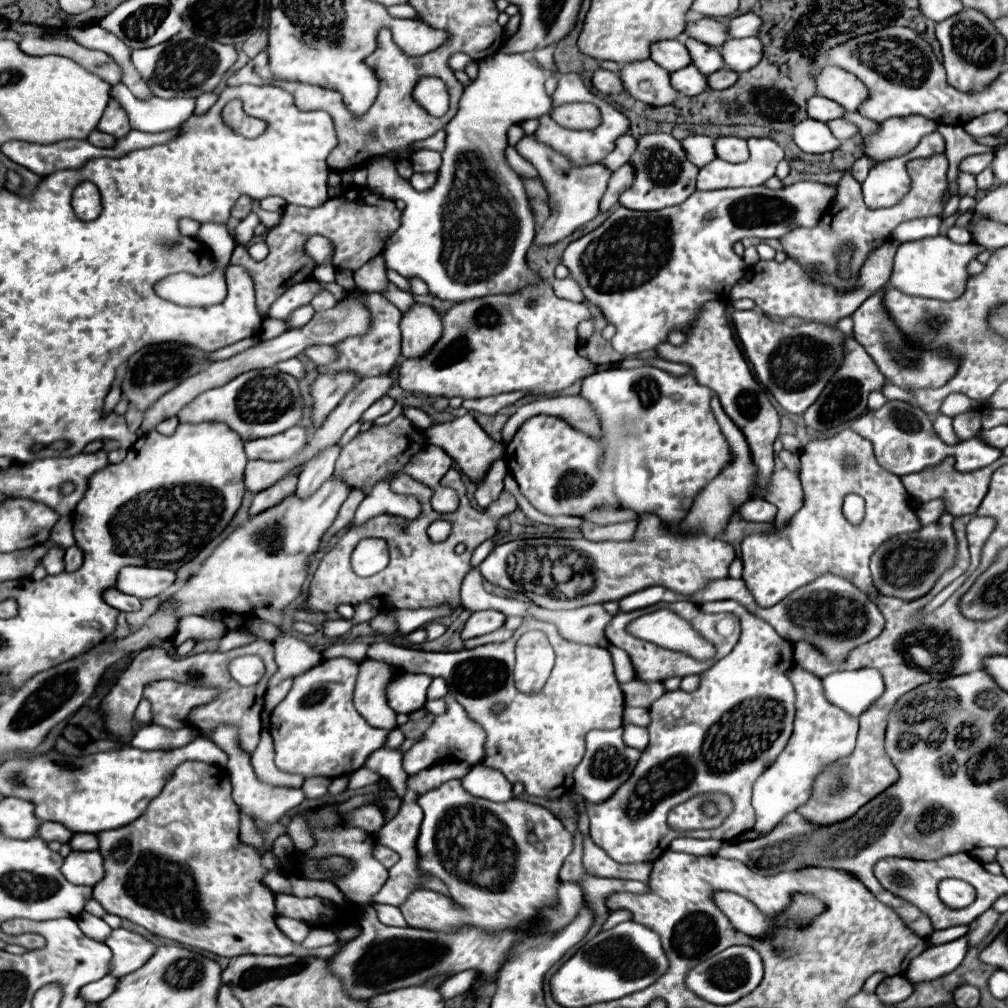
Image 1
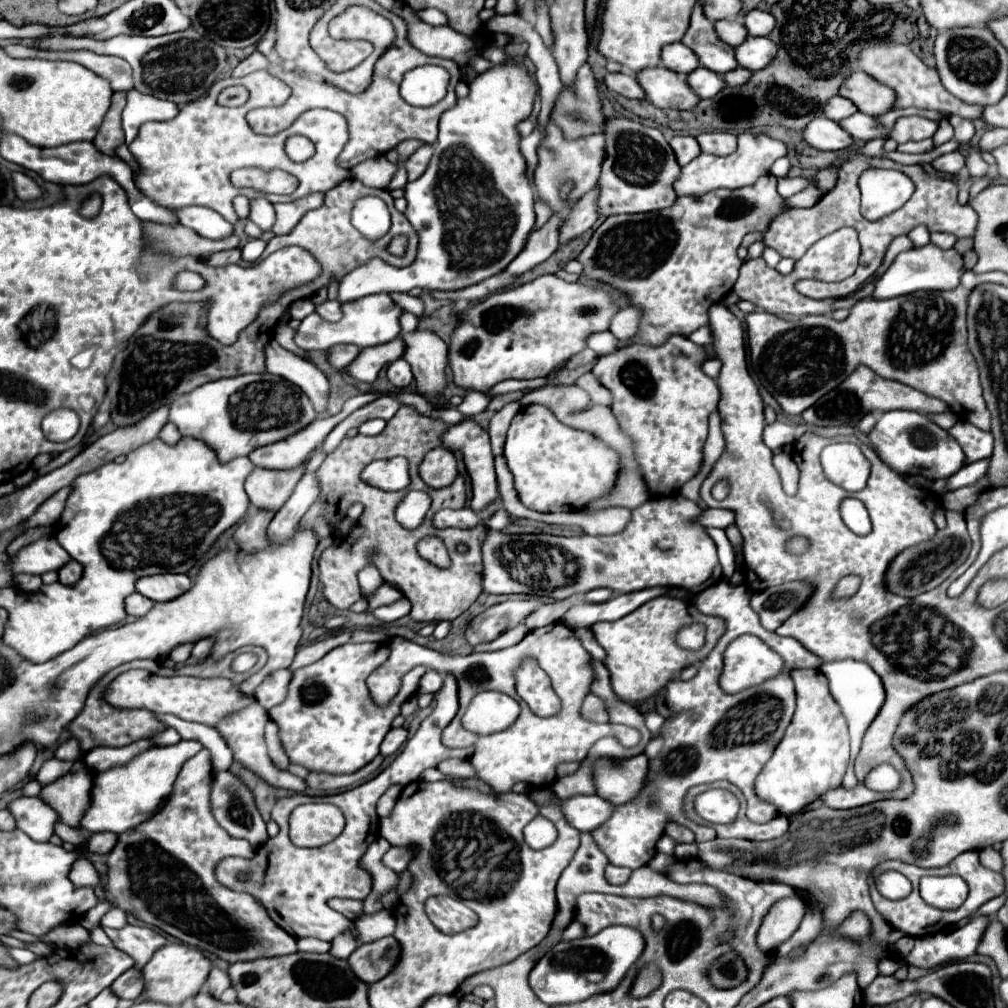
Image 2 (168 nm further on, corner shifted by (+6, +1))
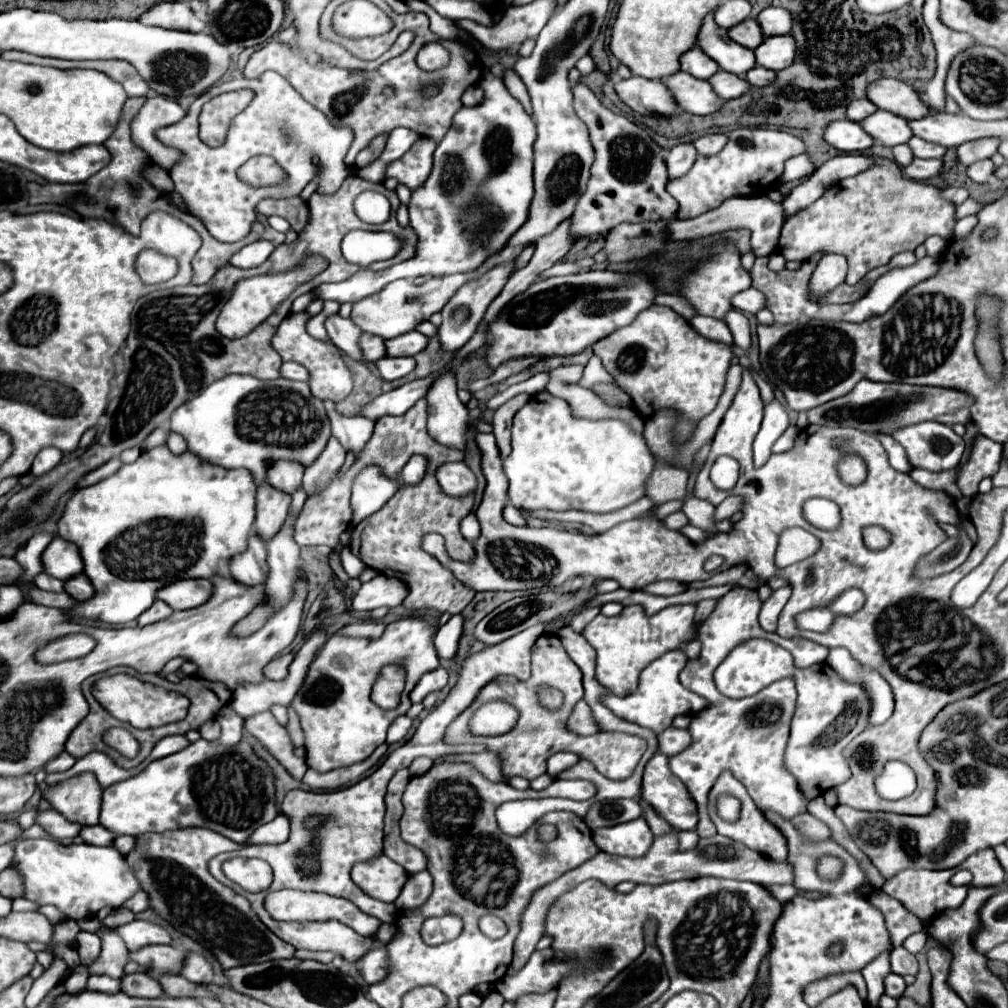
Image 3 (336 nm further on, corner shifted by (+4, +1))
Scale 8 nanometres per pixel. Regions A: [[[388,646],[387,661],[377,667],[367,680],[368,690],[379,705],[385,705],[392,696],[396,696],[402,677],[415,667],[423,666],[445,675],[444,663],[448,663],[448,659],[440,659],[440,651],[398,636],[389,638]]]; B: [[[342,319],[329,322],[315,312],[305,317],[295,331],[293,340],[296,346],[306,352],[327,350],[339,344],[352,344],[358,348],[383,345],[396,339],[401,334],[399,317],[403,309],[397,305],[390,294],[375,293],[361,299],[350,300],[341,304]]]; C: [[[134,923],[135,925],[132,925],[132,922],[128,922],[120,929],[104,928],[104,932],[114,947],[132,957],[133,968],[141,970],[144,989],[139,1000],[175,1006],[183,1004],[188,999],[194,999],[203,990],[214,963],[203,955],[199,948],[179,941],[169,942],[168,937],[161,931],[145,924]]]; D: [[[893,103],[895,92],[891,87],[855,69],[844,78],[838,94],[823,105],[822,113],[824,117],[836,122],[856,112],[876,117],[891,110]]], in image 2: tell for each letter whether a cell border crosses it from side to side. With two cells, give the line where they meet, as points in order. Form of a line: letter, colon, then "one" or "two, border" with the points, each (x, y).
A: one
B: one
C: two, border (169, 942), (164, 944), (140, 969)
D: two, border (836, 94), (849, 99), (858, 111)

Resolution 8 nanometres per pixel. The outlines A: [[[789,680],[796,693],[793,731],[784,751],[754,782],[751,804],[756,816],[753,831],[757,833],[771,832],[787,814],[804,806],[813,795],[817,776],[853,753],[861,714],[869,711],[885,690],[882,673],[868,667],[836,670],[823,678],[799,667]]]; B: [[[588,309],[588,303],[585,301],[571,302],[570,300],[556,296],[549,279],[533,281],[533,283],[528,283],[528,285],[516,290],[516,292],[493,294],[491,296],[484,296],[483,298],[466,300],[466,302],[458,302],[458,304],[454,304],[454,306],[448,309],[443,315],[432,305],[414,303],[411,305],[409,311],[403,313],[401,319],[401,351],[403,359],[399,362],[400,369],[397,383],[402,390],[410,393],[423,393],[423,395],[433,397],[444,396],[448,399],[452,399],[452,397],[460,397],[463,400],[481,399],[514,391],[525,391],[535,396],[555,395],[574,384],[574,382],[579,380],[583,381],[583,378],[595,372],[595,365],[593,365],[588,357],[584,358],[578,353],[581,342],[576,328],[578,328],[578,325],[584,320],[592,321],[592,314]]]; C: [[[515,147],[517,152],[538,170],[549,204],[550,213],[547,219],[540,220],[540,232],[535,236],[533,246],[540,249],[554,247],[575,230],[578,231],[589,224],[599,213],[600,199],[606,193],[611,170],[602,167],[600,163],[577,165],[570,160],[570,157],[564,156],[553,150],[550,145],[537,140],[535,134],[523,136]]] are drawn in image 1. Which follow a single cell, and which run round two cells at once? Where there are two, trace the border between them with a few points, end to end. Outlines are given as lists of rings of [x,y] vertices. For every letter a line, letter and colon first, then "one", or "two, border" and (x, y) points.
A: two, border (822, 678), (825, 696), (858, 721)
B: two, border (441, 314), (441, 337), (429, 352), (416, 358), (403, 359)
C: one

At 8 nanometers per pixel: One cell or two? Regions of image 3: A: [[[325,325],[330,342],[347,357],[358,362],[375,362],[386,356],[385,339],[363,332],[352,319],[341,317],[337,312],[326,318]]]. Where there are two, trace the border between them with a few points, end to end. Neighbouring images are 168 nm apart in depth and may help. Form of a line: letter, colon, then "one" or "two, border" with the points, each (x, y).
A: two, border (363, 332), (359, 338), (359, 347), (362, 356), (366, 360)

